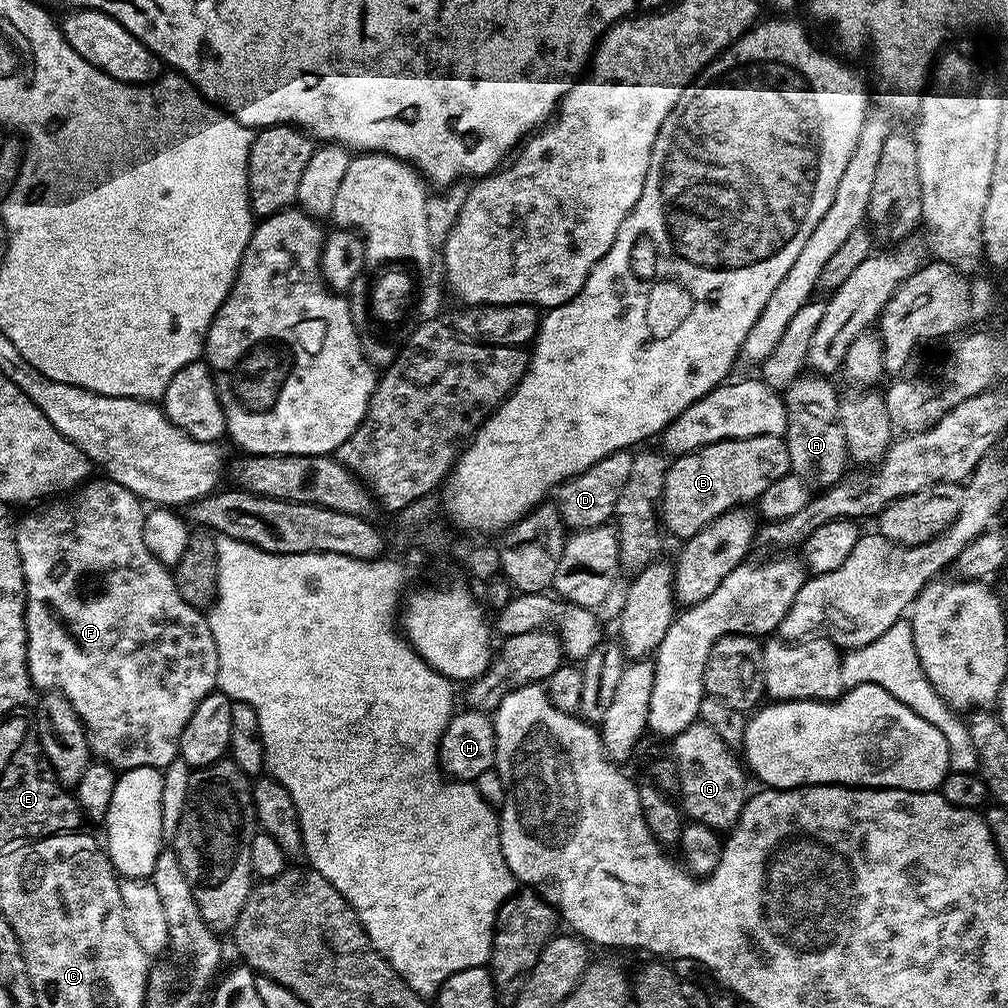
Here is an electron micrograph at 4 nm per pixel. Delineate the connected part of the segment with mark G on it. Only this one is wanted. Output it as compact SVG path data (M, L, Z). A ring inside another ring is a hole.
M699 722L682 730L682 734L675 736L671 744L670 752L680 775L678 796L684 799L682 808L687 819L708 824L717 830L731 829L733 823L740 817L746 799L746 791L744 792L746 772L737 753L728 748L722 742L722 738L718 738L718 734L710 730L710 726Z

